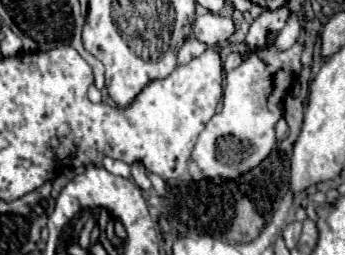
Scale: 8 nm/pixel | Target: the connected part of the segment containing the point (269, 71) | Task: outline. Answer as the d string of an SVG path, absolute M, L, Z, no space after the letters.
M270 34L264 48L252 52L236 70L226 74L222 110L214 114L214 118L198 136L192 154L190 176L206 176L210 180L236 178L242 172L258 166L276 146L274 124L278 118L282 118L280 104L292 84L292 76L298 76L302 70L302 46L294 44L286 52L276 52L272 46L274 38L276 34Z

